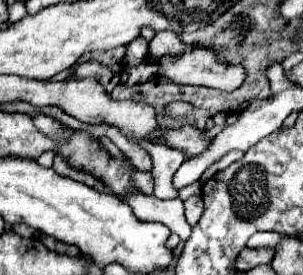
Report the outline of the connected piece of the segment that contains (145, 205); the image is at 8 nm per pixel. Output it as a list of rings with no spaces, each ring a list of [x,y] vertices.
[[[132,194],[132,196],[120,196],[130,208],[134,210],[138,220],[144,222],[160,222],[170,228],[170,232],[178,234],[182,242],[188,240],[192,226],[184,218],[184,204],[180,198],[172,200],[160,200],[156,196],[146,196],[146,194]]]

